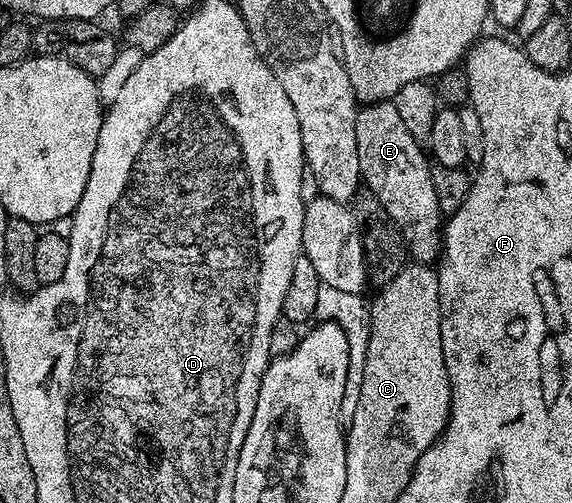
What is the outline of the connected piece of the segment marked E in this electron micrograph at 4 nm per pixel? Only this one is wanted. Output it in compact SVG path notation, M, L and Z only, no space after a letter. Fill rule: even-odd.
M391 101L366 104L355 120L359 173L366 190L395 222L408 256L417 263L434 264L441 255L441 228L445 219L437 205L437 193L433 193L432 164L420 140L405 129L405 121L401 121L401 113L397 113Z

